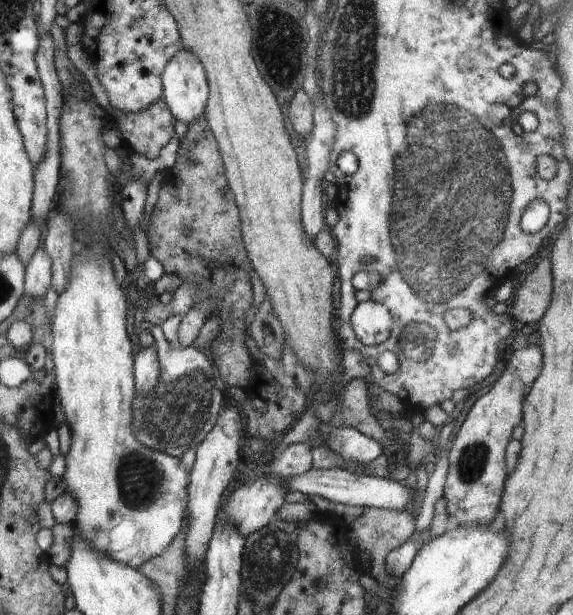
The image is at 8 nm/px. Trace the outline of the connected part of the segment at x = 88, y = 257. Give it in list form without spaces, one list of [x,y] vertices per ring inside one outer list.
[[[78,241],[74,243],[76,251],[73,255],[73,263],[70,267],[68,286],[59,293],[56,307],[54,307],[54,319],[51,322],[51,335],[54,340],[52,341],[51,357],[54,361],[56,370],[56,391],[61,399],[61,406],[66,415],[67,425],[72,434],[72,446],[68,455],[65,457],[65,467],[67,471],[62,477],[66,481],[66,490],[73,496],[77,502],[77,519],[72,526],[76,534],[80,534],[81,538],[95,548],[101,554],[109,556],[120,564],[129,566],[133,569],[140,568],[145,562],[151,558],[158,556],[167,549],[172,539],[179,533],[183,526],[183,521],[186,520],[186,513],[188,509],[188,495],[187,486],[189,472],[186,467],[180,463],[180,458],[169,457],[164,453],[154,452],[147,449],[143,444],[140,444],[135,439],[135,430],[131,427],[131,402],[133,401],[136,393],[135,380],[133,377],[133,358],[134,351],[132,351],[132,341],[128,335],[126,328],[127,324],[127,301],[125,297],[125,289],[123,286],[118,285],[116,280],[113,265],[106,256],[92,250],[84,249]]]

